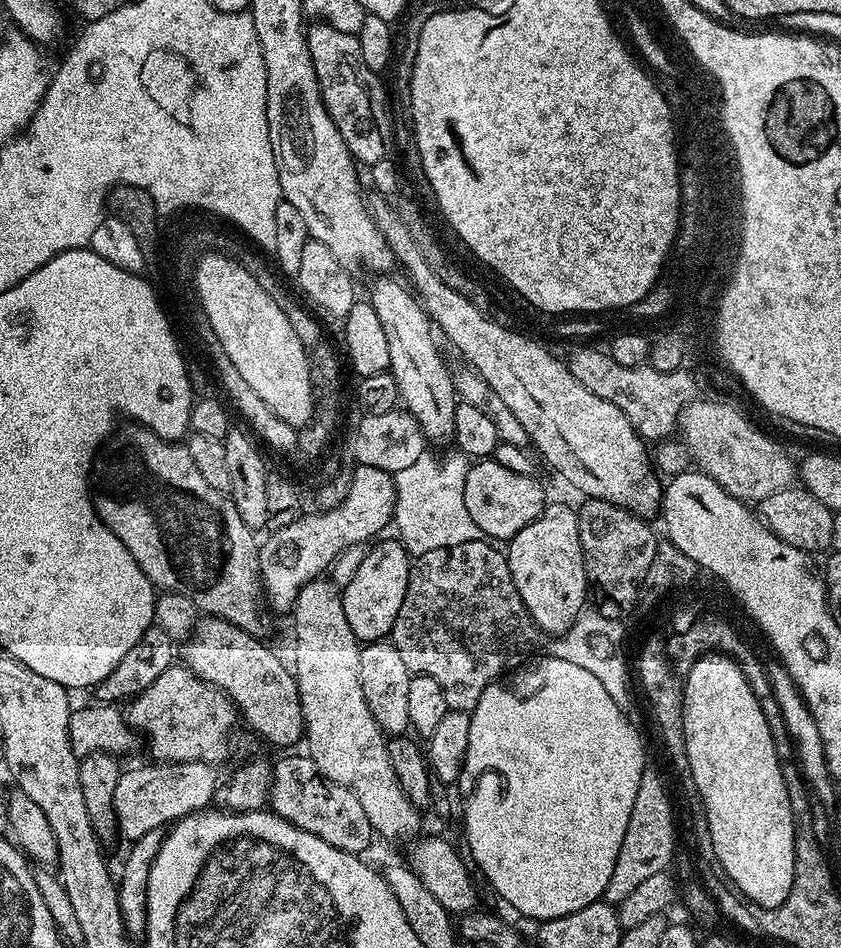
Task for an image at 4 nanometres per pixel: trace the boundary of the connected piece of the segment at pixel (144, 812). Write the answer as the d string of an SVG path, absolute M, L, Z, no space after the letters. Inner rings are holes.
M185 760L183 762L148 762L145 768L132 768L121 771L120 781L114 790L113 810L116 812L116 827L119 835L125 836L128 842L142 838L142 834L146 834L155 828L161 829L163 826L169 825L183 819L186 816L199 813L208 803L213 803L214 793L218 787L216 781L216 772L211 763L203 760Z

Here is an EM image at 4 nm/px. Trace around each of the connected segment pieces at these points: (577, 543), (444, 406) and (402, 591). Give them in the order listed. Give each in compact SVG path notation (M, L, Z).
M549 503L537 520L530 522L530 526L518 530L518 534L506 544L506 555L510 574L514 578L514 586L518 586L518 594L537 629L541 633L549 632L549 637L552 638L560 636L566 630L570 630L570 626L574 626L581 612L585 611L584 599L587 598L588 592L590 593L576 514L575 507L567 508L564 504Z
M384 274L373 279L376 281L372 284L370 302L386 330L386 343L390 346L388 367L400 391L399 403L409 416L414 417L429 445L451 445L456 438L454 410L458 403L452 381L453 371L440 357L440 348L436 345L437 333L423 303L411 291L408 293L398 281L389 278Z
M377 539L373 548L365 551L354 578L342 588L346 622L350 622L350 630L361 642L383 641L391 633L398 610L402 610L402 598L406 598L410 555L399 539L384 539Z

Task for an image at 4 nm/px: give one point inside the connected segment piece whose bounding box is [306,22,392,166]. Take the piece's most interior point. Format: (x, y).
(356, 100)

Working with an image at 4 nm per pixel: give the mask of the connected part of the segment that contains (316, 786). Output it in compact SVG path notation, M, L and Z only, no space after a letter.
M307 754L284 756L272 764L272 785L268 791L267 803L271 811L295 828L314 834L322 838L322 842L343 852L362 854L374 843L374 821L366 818L362 802L358 802L349 788L323 776L320 767Z

